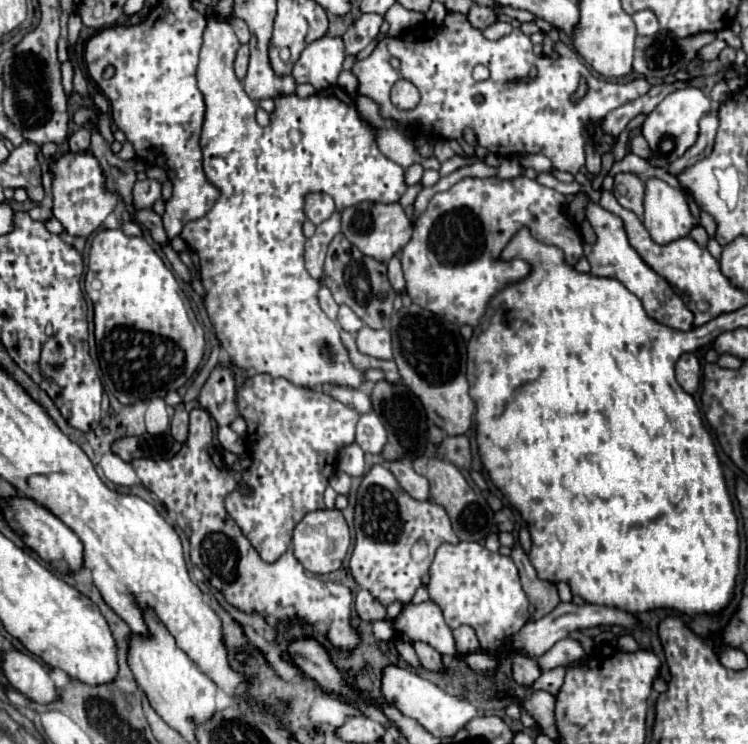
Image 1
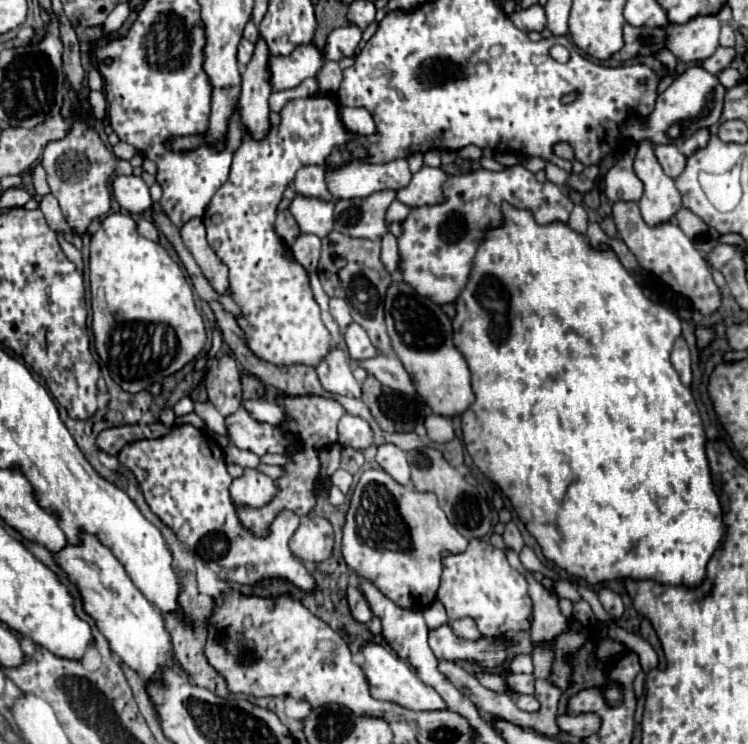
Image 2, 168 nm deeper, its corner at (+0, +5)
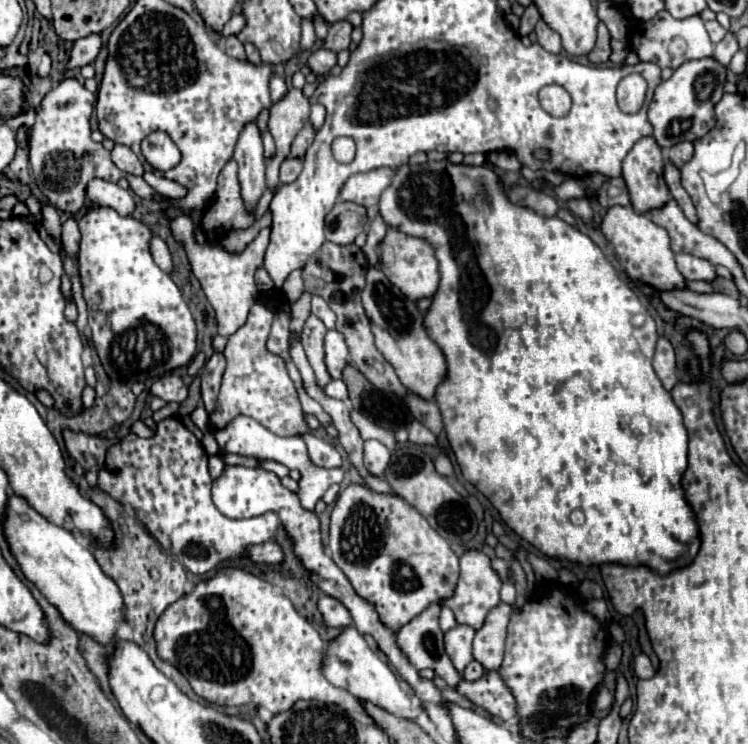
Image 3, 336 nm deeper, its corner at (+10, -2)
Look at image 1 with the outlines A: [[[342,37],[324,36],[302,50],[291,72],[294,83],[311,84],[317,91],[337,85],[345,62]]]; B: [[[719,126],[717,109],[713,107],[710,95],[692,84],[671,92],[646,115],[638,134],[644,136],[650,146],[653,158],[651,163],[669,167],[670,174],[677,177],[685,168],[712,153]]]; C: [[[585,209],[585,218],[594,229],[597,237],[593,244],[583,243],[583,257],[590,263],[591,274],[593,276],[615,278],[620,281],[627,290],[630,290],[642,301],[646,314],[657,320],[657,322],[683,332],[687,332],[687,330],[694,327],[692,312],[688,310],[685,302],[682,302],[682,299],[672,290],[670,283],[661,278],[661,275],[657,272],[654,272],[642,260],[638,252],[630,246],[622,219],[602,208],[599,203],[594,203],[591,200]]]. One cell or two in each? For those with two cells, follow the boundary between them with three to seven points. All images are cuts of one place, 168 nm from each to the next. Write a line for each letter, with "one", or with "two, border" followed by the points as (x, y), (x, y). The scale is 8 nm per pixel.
A: one
B: two, border (714, 108), (699, 120), (699, 130), (693, 143), (668, 166)
C: one

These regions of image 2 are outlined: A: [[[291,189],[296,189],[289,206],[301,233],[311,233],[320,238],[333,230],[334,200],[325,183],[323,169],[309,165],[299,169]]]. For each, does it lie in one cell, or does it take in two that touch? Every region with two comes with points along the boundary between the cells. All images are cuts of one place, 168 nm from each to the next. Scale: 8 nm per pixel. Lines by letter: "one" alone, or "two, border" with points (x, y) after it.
A: two, border (294, 195), (301, 194), (303, 196), (333, 201)

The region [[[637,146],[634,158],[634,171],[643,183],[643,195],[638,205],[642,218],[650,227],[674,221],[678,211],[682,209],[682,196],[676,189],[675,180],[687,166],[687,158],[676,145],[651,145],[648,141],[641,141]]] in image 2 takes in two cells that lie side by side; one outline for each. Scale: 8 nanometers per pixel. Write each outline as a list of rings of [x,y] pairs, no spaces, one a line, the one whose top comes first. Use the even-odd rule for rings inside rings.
[[[641,141],[634,158],[634,171],[643,183],[643,195],[638,205],[642,218],[650,227],[674,221],[682,209],[682,196],[676,189],[675,180],[664,174],[656,156],[654,145]]]
[[[654,145],[654,156],[665,175],[676,180],[687,166],[687,158],[676,145]]]

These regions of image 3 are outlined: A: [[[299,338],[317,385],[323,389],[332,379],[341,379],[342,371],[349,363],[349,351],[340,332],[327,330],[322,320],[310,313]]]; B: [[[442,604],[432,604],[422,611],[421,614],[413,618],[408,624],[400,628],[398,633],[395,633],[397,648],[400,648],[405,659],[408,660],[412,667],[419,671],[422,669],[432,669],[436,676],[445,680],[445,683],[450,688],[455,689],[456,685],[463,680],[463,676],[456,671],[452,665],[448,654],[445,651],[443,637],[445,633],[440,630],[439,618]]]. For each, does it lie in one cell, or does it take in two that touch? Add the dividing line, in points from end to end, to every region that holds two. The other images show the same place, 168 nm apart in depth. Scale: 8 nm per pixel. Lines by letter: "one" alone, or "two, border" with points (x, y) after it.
A: two, border (327, 330), (323, 336), (323, 362), (327, 373), (333, 378)
B: one

